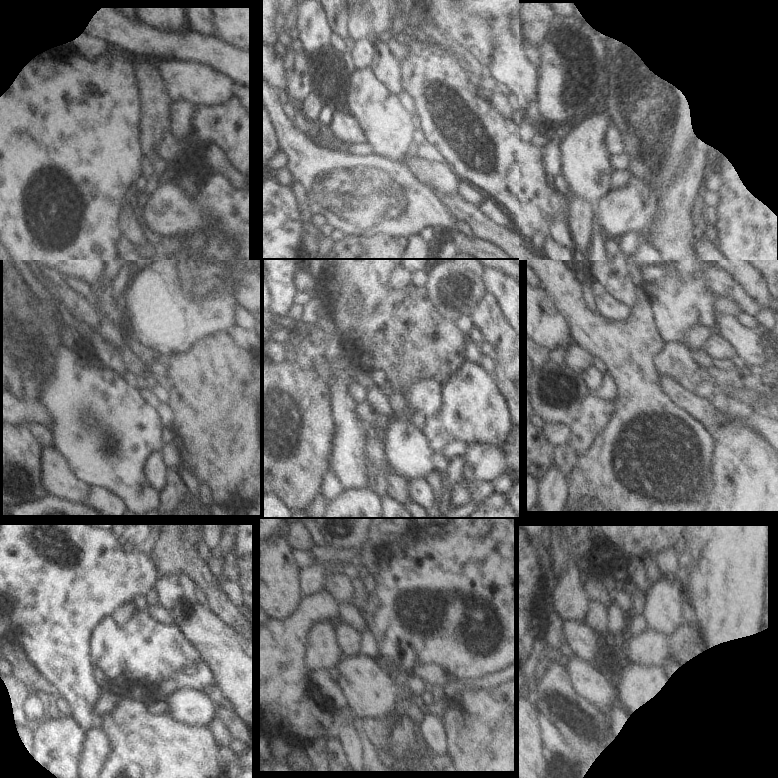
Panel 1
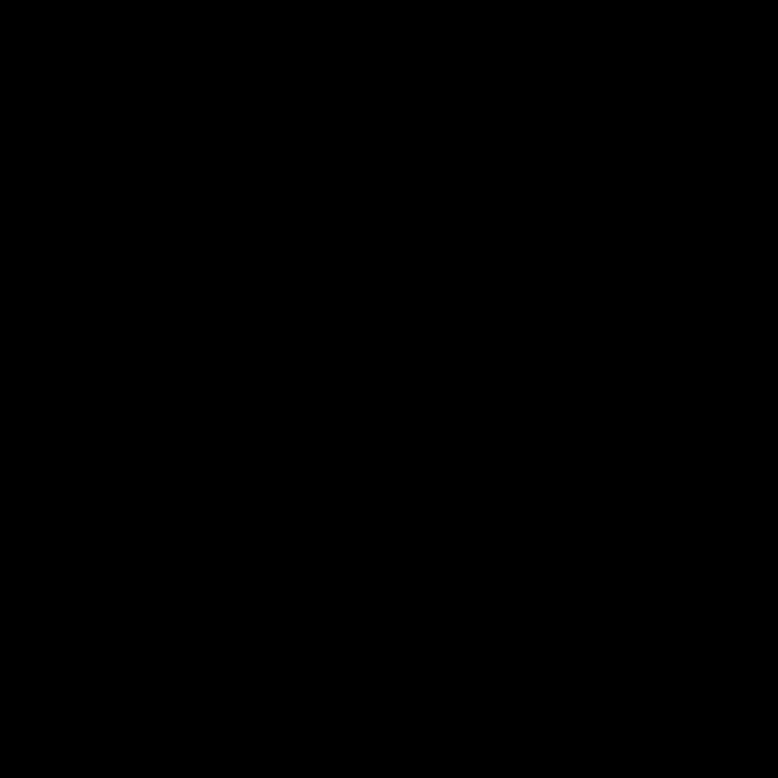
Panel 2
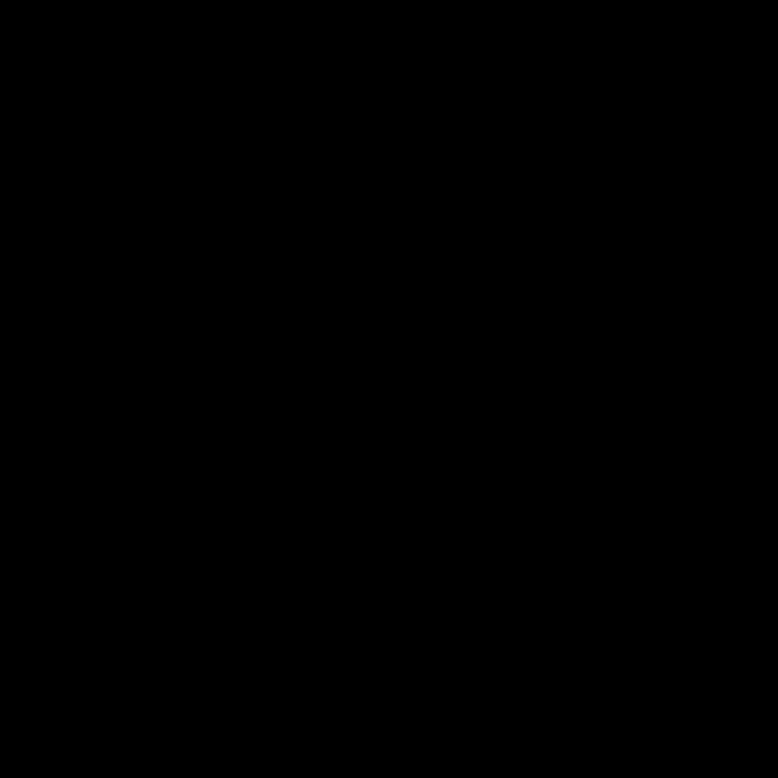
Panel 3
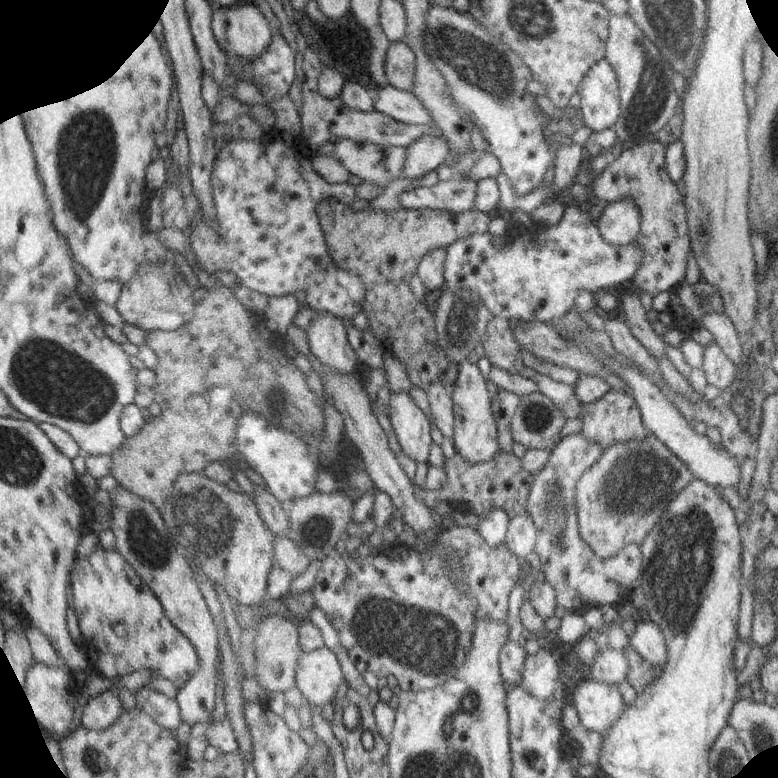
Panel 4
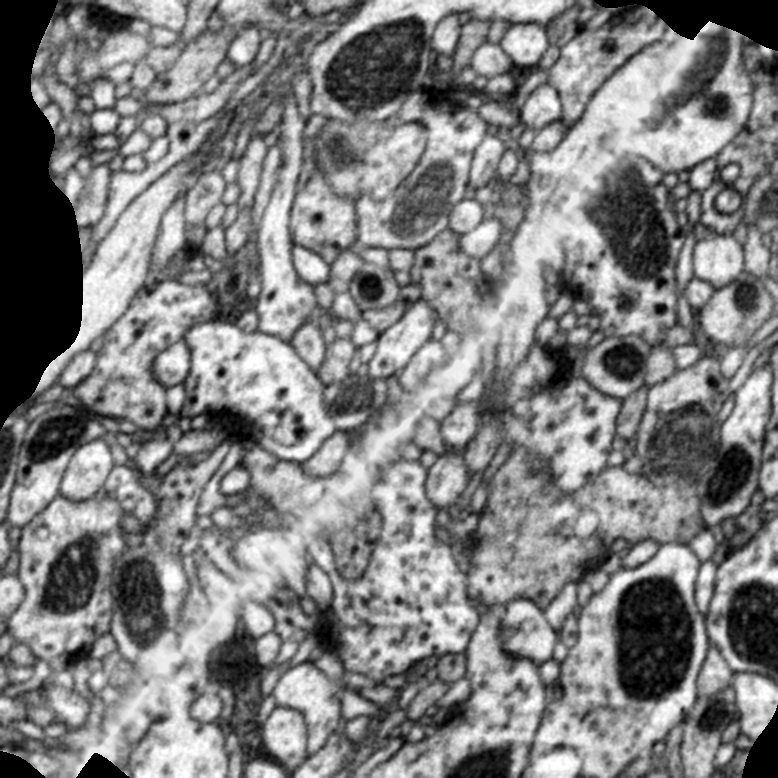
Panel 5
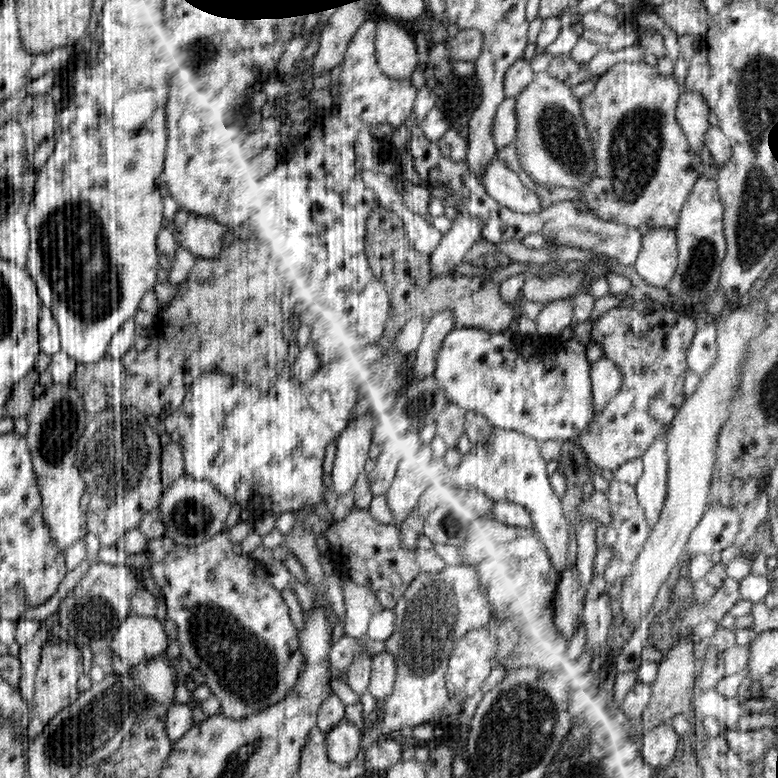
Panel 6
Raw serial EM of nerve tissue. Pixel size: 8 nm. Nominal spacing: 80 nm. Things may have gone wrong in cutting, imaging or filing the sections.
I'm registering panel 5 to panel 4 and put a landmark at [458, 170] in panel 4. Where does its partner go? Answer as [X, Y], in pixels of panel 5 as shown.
[232, 517]

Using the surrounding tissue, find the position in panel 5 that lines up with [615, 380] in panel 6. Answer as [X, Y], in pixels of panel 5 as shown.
[166, 361]

